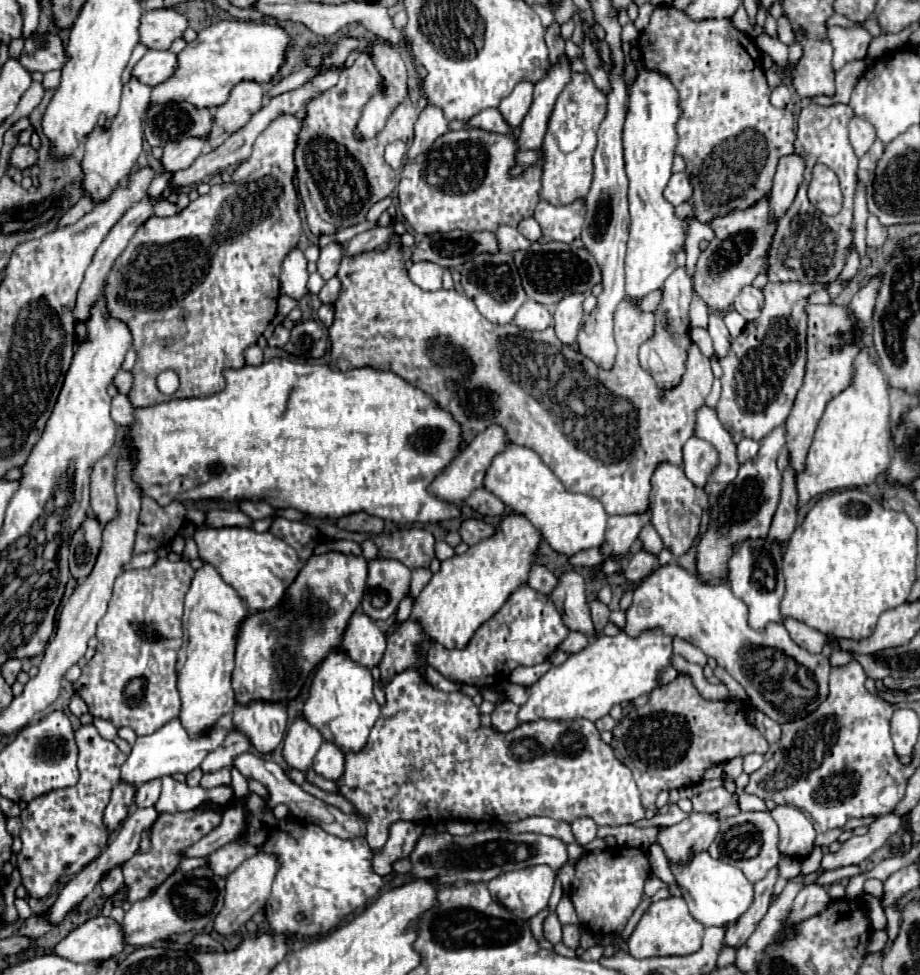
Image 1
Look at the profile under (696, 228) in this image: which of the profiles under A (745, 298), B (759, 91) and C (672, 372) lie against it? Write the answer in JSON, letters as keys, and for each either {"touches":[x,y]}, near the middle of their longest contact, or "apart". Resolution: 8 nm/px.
{"A":"apart","B":{"touches":[700,221]},"C":{"touches":[687,271]}}

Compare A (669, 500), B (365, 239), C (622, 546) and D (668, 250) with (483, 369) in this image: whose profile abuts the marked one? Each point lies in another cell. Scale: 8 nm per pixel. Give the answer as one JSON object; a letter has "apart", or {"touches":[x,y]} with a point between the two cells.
{"A":{"touches":[651,476]},"B":{"touches":[362,253]},"C":{"touches":[629,514]},"D":{"touches":[632,300]}}

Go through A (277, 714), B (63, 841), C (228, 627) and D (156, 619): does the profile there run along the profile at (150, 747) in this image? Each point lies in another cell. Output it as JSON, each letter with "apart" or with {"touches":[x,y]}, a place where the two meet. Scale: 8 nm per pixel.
{"A":{"touches":[232,720]},"B":{"touches":[120,768]},"C":{"touches":[203,734]},"D":{"touches":[159,728]}}

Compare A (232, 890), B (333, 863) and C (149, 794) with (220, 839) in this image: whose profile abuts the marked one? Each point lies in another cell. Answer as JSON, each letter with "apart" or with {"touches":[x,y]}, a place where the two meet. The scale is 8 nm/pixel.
{"A":"apart","B":{"touches":[243,817]},"C":"apart"}

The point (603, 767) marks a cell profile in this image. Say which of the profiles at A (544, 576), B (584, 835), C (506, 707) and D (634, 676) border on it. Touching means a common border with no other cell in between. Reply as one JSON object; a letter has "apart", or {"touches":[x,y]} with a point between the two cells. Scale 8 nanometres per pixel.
{"A":"apart","B":{"touches":[584,817]},"C":{"touches":[503,733]},"D":{"touches":[558,719]}}

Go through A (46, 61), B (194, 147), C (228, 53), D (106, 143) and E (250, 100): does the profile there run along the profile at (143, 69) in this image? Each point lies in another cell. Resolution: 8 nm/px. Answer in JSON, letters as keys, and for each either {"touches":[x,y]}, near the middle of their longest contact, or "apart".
{"A":"apart","B":"apart","C":{"touches":[170,75]},"D":{"touches":[141,82]},"E":"apart"}

